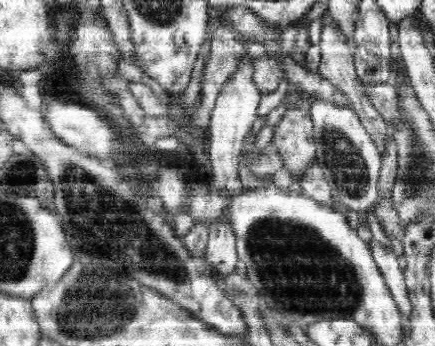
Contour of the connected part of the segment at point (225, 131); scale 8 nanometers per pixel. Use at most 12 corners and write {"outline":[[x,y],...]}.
{"outline":[[243,58],[211,112],[212,186],[236,195],[239,156],[257,120],[255,60]]}

